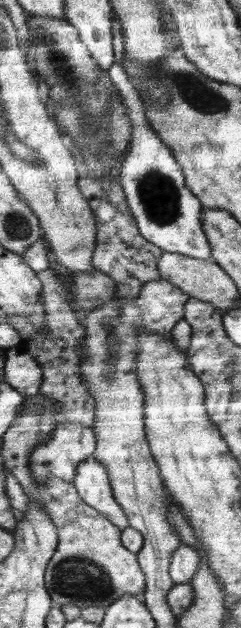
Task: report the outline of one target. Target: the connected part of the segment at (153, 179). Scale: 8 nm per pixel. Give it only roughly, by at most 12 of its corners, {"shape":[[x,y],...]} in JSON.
{"shape":[[118,64],[107,70],[134,122],[118,179],[140,236],[214,261],[202,201],[145,119]]}

